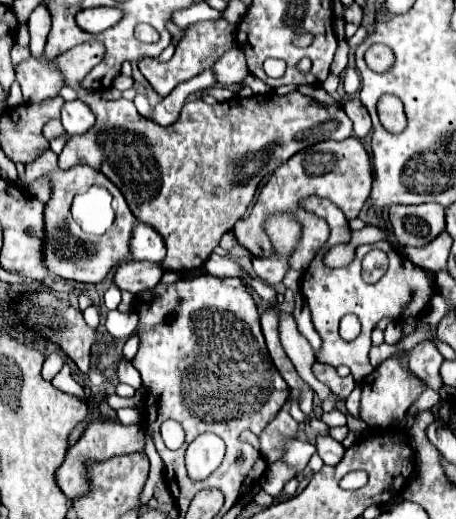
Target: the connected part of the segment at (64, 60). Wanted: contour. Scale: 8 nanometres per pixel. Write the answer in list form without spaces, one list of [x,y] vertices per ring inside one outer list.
[[[100,41],[82,43],[72,51],[66,51],[58,59],[58,67],[66,77],[66,83],[78,91],[80,101],[84,101],[96,115],[96,125],[92,125],[88,133],[68,137],[62,153],[58,155],[60,167],[70,169],[80,163],[88,163],[94,169],[102,171],[122,191],[134,217],[140,223],[152,225],[164,239],[164,245],[168,249],[162,261],[164,271],[170,269],[186,273],[202,267],[214,247],[220,243],[220,237],[232,231],[234,223],[246,213],[250,201],[254,199],[258,183],[276,167],[286,163],[294,153],[326,139],[344,141],[352,137],[352,121],[348,119],[342,107],[318,103],[298,91],[288,95],[252,95],[248,99],[234,97],[216,105],[208,105],[202,99],[188,101],[180,113],[180,119],[170,127],[162,127],[154,121],[140,117],[132,101],[126,101],[124,98],[118,101],[102,99],[100,93],[80,87],[78,81],[102,59],[104,45],[100,45]]]

